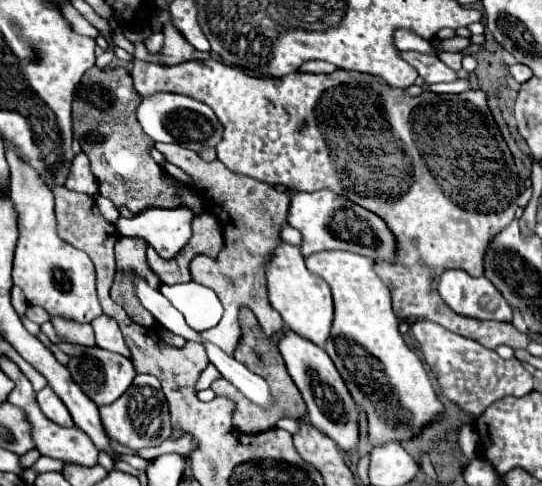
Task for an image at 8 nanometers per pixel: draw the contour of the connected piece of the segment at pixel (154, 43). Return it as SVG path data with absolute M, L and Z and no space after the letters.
M162 32L152 34L144 41L145 47L151 54L155 54L160 51L164 44L164 35Z

